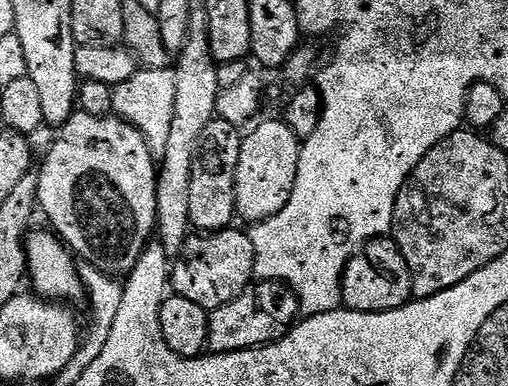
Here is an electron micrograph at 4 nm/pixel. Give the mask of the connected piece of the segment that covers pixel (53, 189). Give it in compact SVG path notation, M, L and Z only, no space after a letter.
M72 114L70 120L59 126L56 142L44 157L44 166L38 169L38 195L36 200L42 213L48 216L57 237L83 264L93 265L103 273L120 279L132 268L153 240L156 228L156 174L157 158L150 151L146 139L129 121L109 115Z

